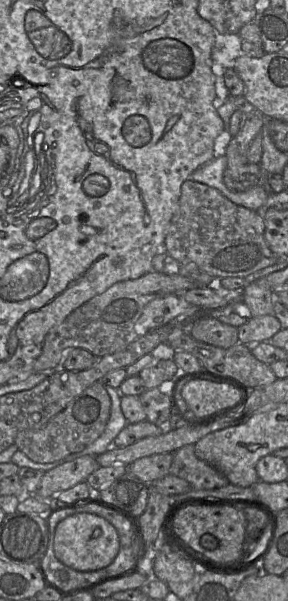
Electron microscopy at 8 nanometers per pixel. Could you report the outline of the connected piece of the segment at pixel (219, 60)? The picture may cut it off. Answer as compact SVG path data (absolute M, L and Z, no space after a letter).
M215 30L215 42L212 49L212 72L223 76L229 68L234 68L236 59L244 54L242 39L238 34L220 34Z

